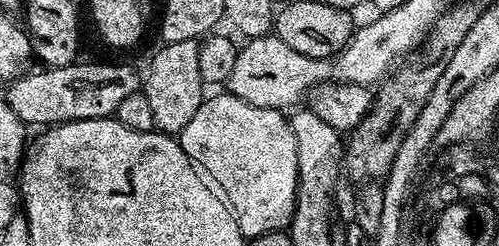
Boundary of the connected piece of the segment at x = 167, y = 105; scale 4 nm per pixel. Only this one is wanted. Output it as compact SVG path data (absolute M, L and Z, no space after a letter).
M200 40L161 43L160 49L148 60L148 73L145 71L142 76L142 90L152 107L156 128L165 134L179 134L206 99L202 70L198 70L200 45Z

